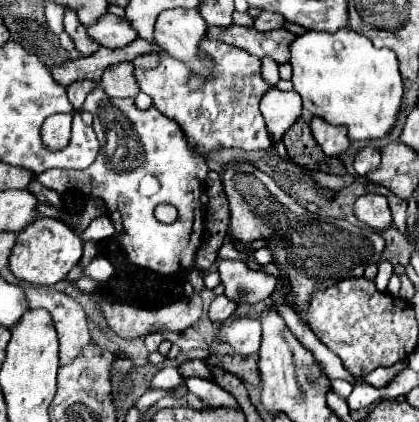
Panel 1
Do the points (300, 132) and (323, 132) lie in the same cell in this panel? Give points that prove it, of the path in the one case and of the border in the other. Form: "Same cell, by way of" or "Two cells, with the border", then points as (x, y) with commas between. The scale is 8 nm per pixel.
Two cells, with the border (309, 125), (310, 131), (312, 132), (313, 138), (315, 139), (317, 146), (320, 146), (321, 150), (324, 151), (326, 155), (338, 158)

